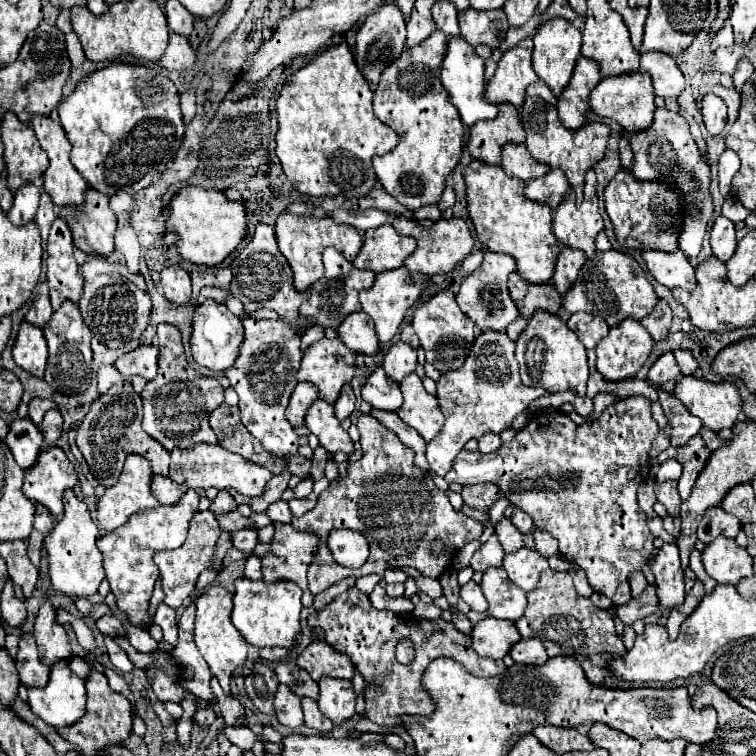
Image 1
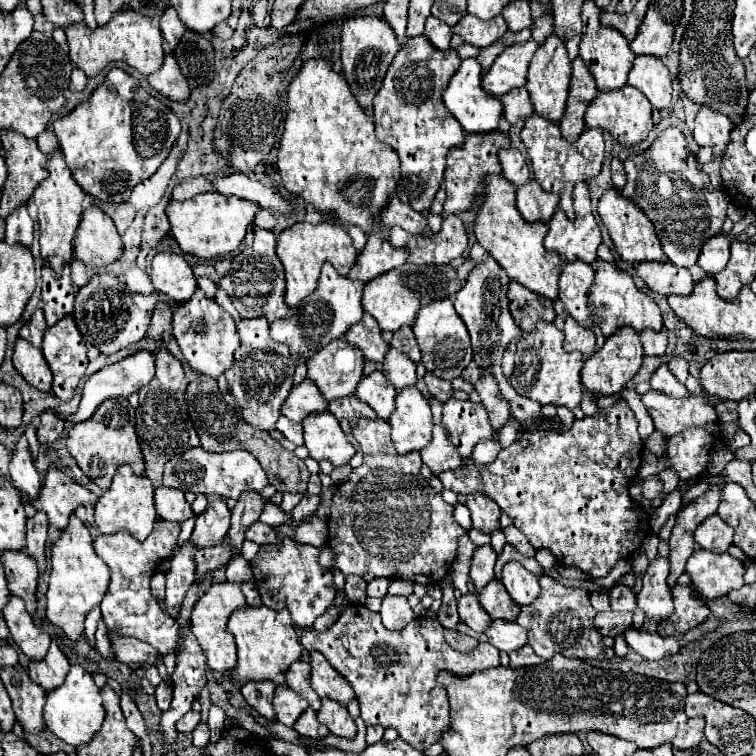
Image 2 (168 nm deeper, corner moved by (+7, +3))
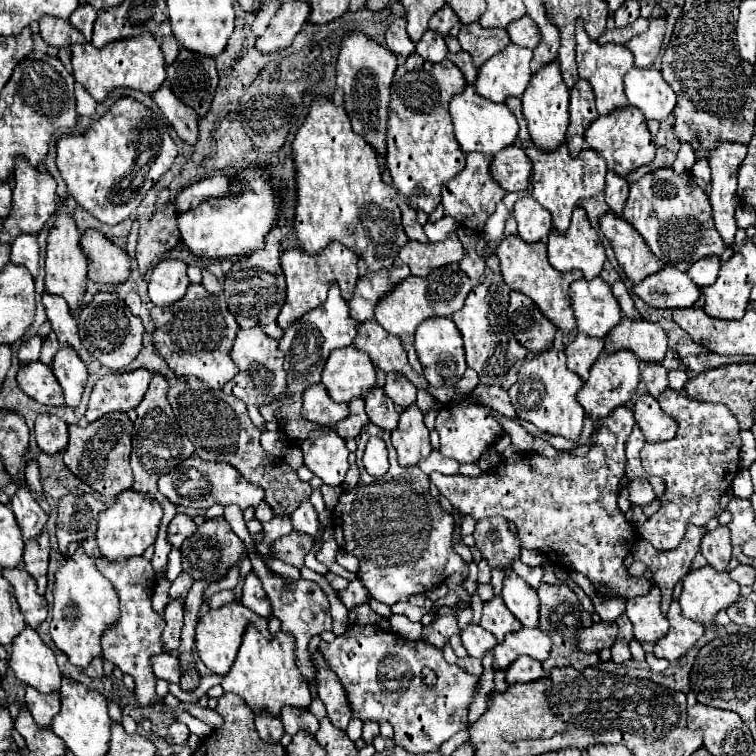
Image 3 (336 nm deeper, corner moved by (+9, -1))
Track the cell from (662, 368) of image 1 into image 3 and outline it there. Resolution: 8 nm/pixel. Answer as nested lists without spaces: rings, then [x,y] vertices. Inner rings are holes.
[[[667,389],[659,397],[661,409],[671,415],[679,429],[669,441],[647,443],[641,449],[641,463],[649,475],[665,481],[665,493],[659,497],[659,511],[649,517],[641,527],[641,537],[659,551],[675,549],[687,525],[707,525],[719,511],[719,497],[729,491],[739,471],[739,423],[733,413],[719,403],[693,401],[683,393]]]

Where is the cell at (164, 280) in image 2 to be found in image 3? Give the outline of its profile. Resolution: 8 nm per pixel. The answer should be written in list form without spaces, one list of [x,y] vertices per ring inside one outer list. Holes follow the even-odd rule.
[[[163,259],[149,277],[149,297],[155,305],[167,307],[185,295],[187,285],[187,263],[181,259]]]

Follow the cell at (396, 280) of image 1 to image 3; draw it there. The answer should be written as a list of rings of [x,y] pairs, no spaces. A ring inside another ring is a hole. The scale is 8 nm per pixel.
[[[459,263],[435,269],[425,279],[421,279],[421,277],[407,277],[385,299],[381,299],[381,303],[377,305],[375,321],[385,331],[389,331],[391,335],[397,335],[397,337],[413,335],[417,325],[423,323],[425,319],[429,319],[429,317],[451,317],[455,311],[459,311],[463,307],[463,303],[465,303],[465,299],[467,299],[471,289],[473,289],[473,283],[461,271]]]

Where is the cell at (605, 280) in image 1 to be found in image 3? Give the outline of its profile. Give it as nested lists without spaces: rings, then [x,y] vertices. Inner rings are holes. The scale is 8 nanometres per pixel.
[[[623,317],[621,323],[605,337],[605,351],[615,353],[623,349],[635,353],[639,361],[661,363],[667,351],[667,335],[655,323],[643,319],[629,321]]]

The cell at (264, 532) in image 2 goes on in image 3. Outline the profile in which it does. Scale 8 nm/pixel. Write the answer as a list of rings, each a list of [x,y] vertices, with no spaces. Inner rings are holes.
[[[291,531],[289,535],[277,539],[271,549],[273,549],[277,559],[281,559],[287,565],[301,569],[305,563],[305,555],[311,551],[311,547],[313,547],[313,537]]]

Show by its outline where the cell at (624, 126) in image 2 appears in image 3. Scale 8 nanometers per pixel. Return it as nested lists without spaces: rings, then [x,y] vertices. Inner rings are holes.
[[[625,107],[613,111],[613,115],[593,121],[591,127],[585,131],[585,141],[607,161],[609,171],[615,171],[621,177],[633,173],[643,165],[649,165],[655,159],[655,143],[651,133],[647,131],[647,121],[635,107]]]

